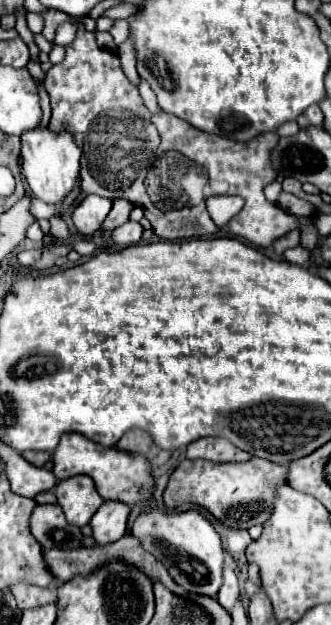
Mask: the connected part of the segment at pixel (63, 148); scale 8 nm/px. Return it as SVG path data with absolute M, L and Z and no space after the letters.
M37 126L31 130L25 130L21 134L21 172L33 192L35 198L45 200L49 204L59 206L63 202L63 198L73 190L73 186L77 184L79 178L79 158L81 158L81 150L77 148L73 134L71 132L53 132L49 126Z

